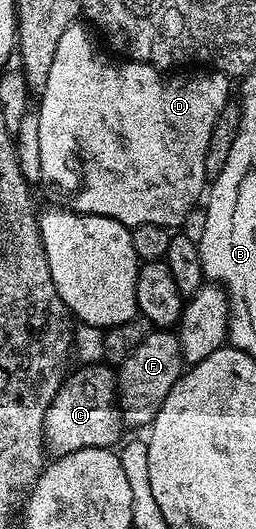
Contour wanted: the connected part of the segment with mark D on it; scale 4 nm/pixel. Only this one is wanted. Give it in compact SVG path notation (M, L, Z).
M78 23L63 31L47 87L39 94L41 110L36 110L35 116L39 123L41 181L54 185L65 200L62 202L74 213L103 215L130 227L143 223L180 226L186 215L198 208L206 192L207 143L211 143L211 131L223 107L230 104L230 78L216 71L162 71L128 59L118 60L116 65L83 25Z

